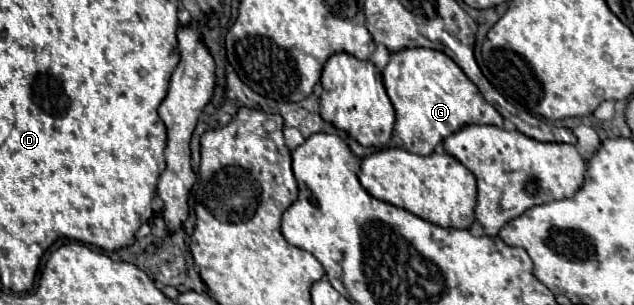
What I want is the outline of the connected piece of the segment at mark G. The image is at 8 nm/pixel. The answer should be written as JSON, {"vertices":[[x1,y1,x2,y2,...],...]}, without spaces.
{"vertices":[[407,48,401,52,393,52,391,62,383,70,383,84,395,106,395,112,397,112,395,132,403,140,405,150,409,150,413,154,421,154,421,156,431,154,439,142,443,142,449,134,457,132,459,128,463,128,467,124,503,126,501,114,481,96,479,88,465,76,465,72,461,72,461,68,457,68,457,64,439,50]]}

